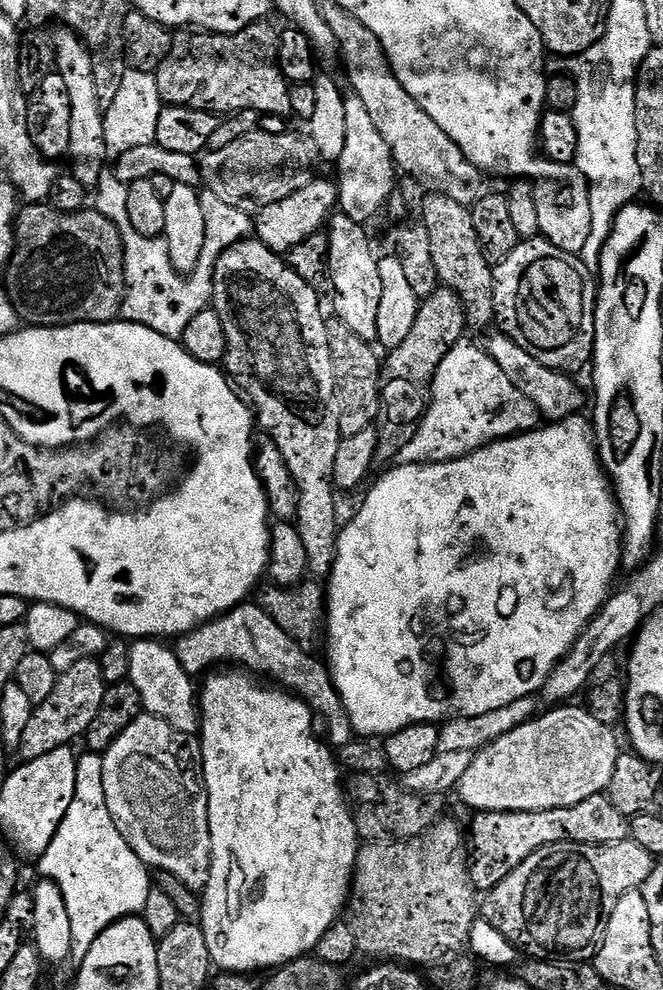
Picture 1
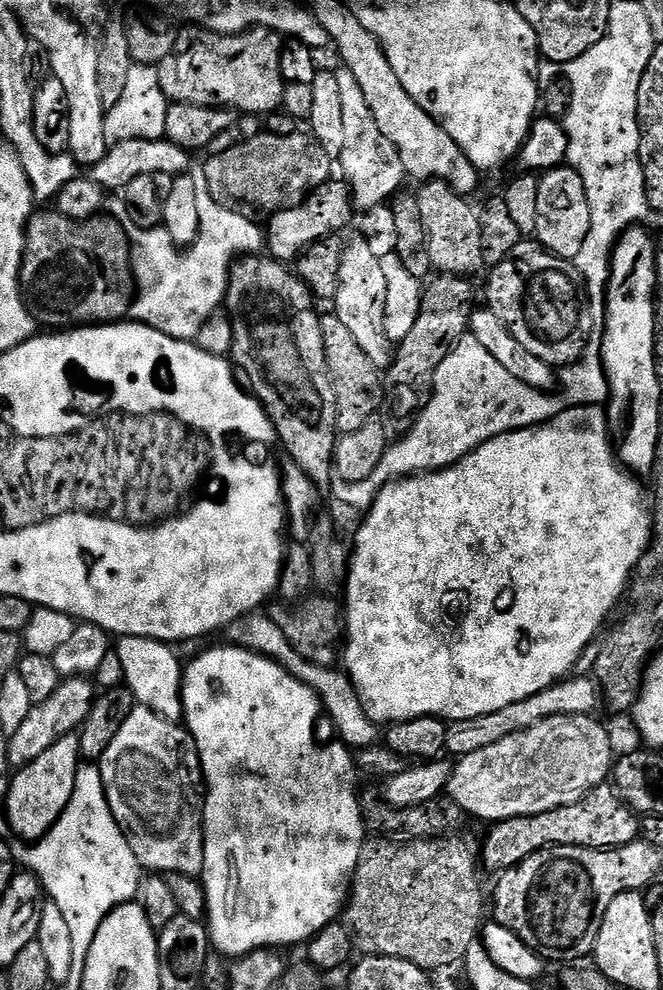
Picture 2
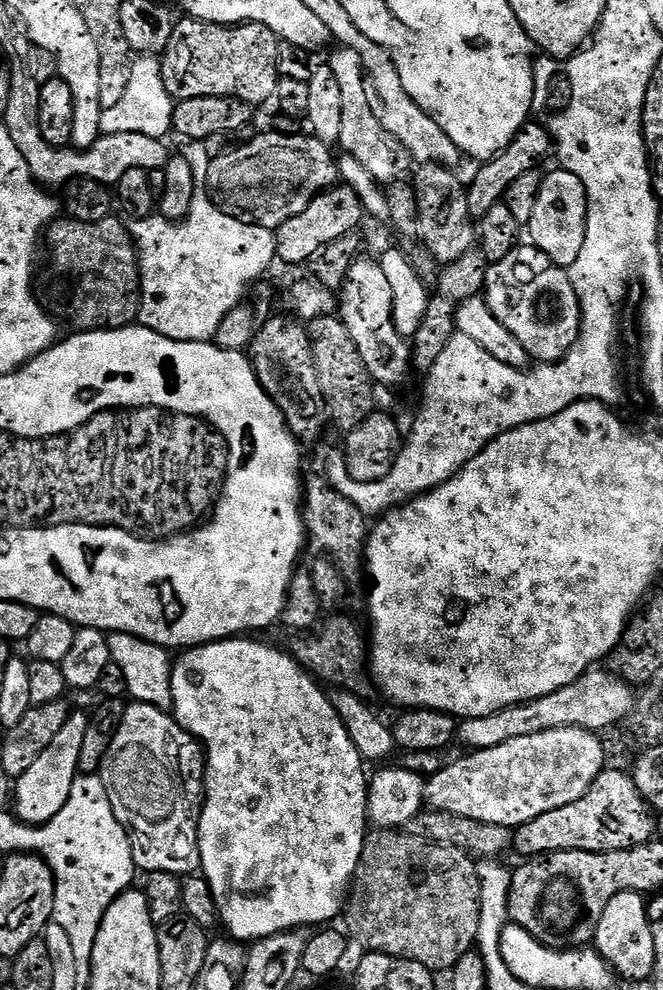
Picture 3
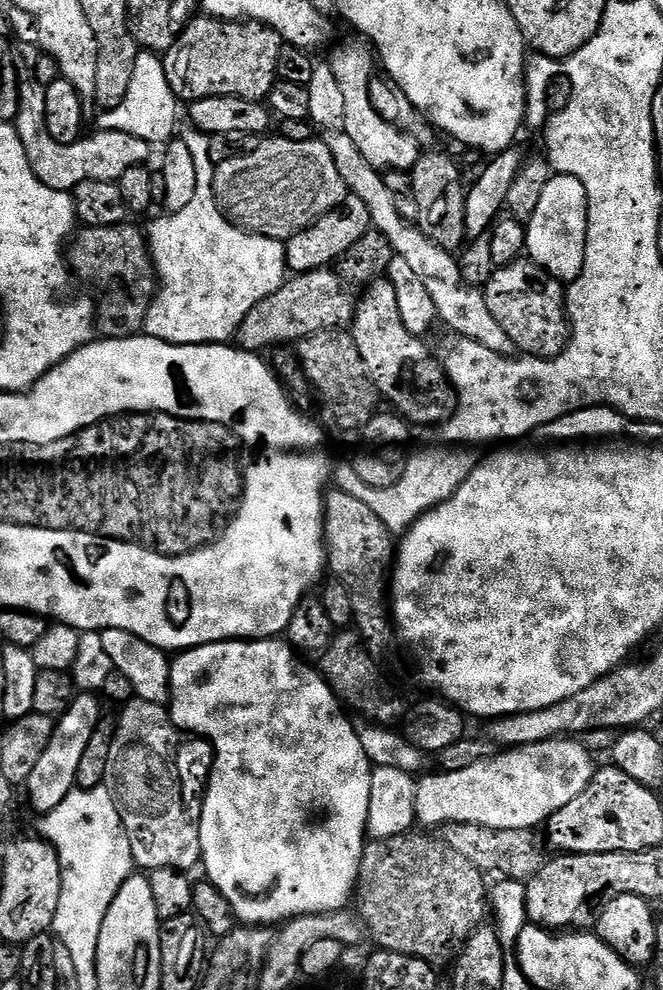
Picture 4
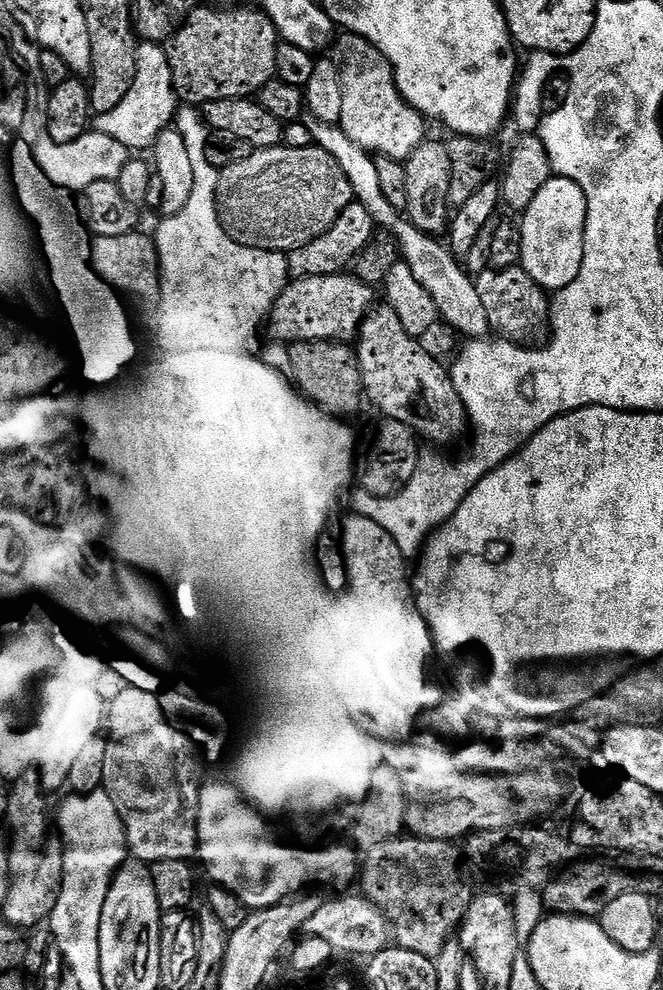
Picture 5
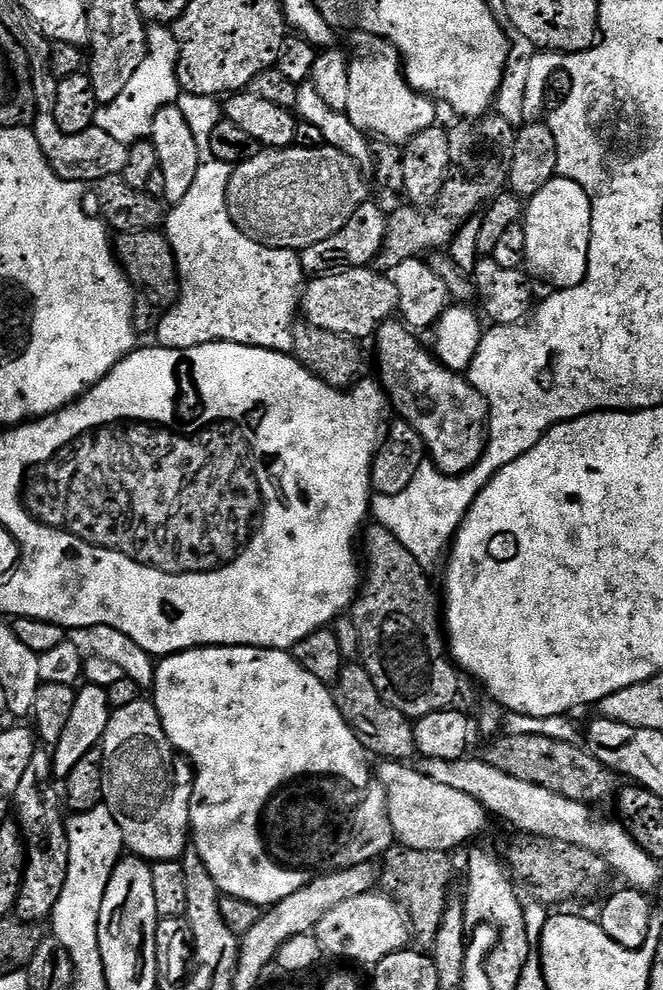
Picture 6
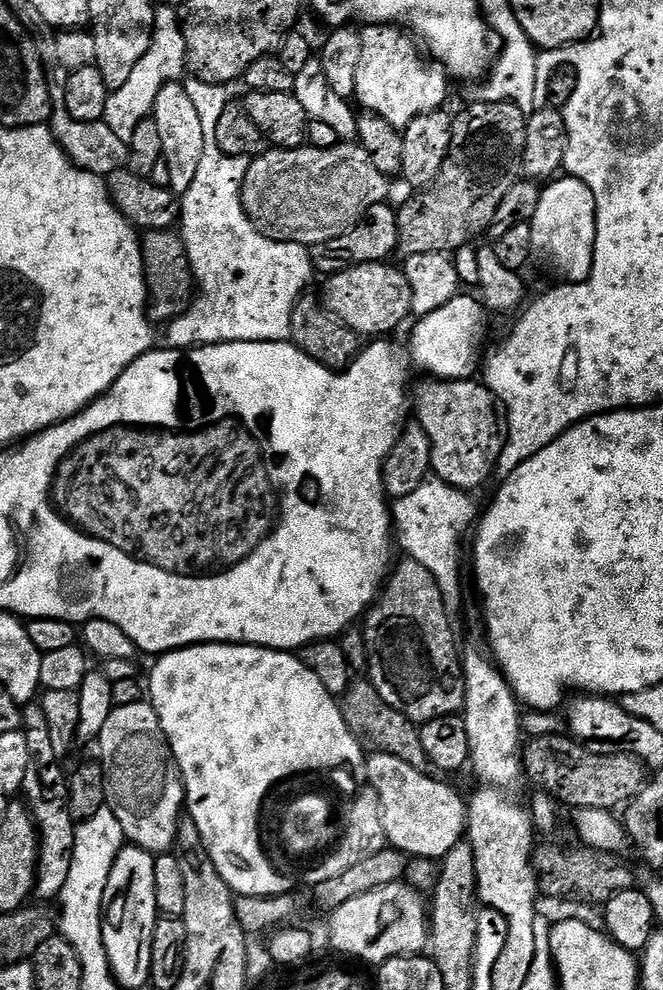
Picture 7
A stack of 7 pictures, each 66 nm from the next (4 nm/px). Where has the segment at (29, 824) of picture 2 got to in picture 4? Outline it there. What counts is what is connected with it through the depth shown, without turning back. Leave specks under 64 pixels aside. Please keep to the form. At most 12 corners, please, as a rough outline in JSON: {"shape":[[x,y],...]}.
{"shape":[[81,693],[59,717],[26,785],[43,814],[75,788],[102,718]]}

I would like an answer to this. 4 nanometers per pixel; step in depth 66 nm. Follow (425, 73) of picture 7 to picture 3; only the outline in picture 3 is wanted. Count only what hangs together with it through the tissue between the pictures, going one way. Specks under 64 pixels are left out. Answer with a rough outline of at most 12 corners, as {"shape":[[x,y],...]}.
{"shape":[[337,47],[326,60],[342,89],[339,147],[381,186],[414,161],[378,122],[362,58]]}

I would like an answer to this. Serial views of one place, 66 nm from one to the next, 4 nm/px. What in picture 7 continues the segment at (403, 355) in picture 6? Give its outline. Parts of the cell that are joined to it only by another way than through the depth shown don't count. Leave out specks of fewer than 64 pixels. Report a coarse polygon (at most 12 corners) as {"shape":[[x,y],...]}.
{"shape":[[424,378],[414,420],[435,479],[494,476],[502,416],[476,378]]}

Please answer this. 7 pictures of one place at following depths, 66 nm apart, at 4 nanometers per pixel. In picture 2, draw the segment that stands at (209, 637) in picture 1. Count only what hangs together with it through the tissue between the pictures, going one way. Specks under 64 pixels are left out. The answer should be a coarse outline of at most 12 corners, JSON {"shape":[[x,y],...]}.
{"shape":[[271,615],[228,625],[233,645],[277,660],[320,698],[349,749],[381,743],[347,671],[306,662]]}

